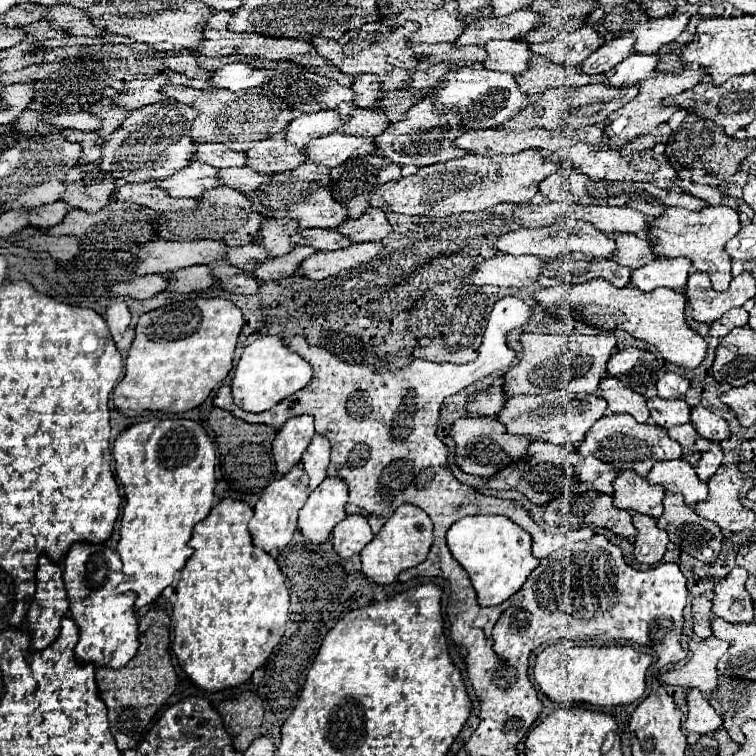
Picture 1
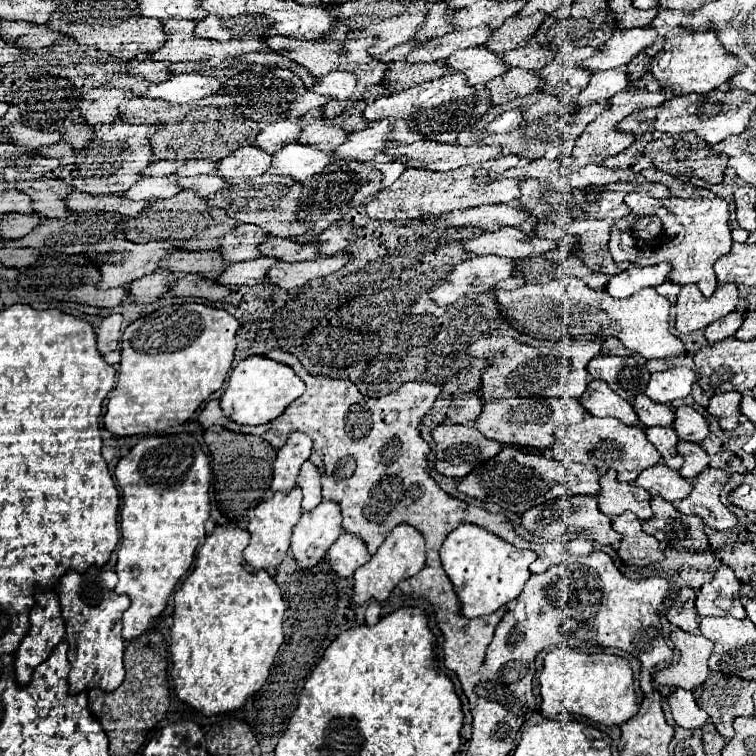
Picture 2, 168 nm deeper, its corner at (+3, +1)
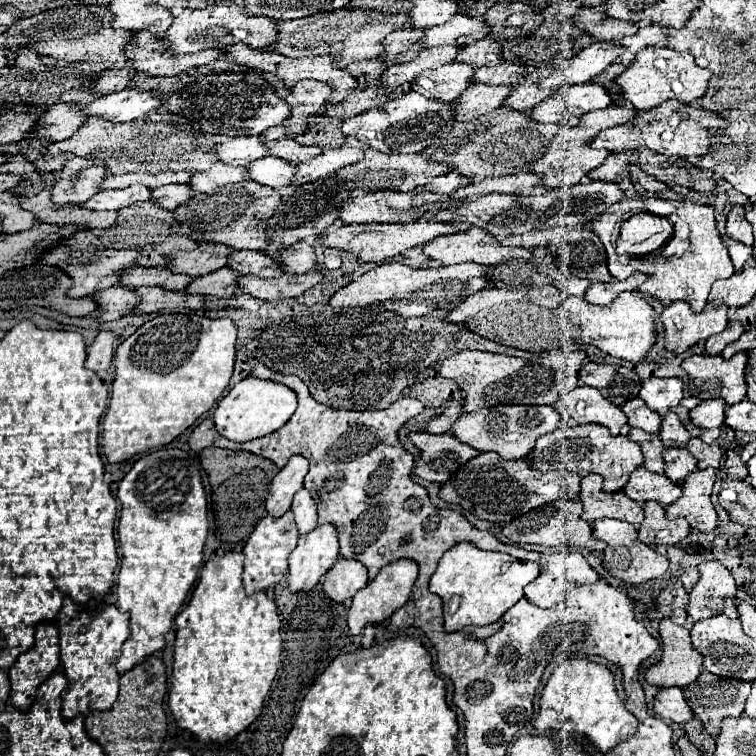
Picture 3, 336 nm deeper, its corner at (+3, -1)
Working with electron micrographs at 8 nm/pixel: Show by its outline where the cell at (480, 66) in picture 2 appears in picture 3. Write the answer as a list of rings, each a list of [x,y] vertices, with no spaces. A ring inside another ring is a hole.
[[[445,63],[437,69],[425,69],[417,79],[411,83],[413,91],[423,93],[425,97],[435,97],[441,101],[455,101],[461,91],[471,87],[475,67],[469,67],[467,63]]]

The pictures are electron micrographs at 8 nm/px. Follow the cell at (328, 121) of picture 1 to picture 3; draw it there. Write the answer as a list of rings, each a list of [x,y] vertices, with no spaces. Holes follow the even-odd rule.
[[[247,135],[247,137],[227,137],[217,147],[219,159],[231,165],[249,165],[255,159],[269,155],[269,147],[263,135]]]

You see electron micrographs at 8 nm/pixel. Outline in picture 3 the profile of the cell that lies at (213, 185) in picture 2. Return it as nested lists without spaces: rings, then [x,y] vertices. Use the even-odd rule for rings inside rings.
[[[183,183],[183,185],[163,185],[163,187],[153,191],[153,201],[159,203],[161,207],[165,207],[165,209],[175,209],[181,203],[189,201],[193,195],[195,195],[195,191],[187,183]]]

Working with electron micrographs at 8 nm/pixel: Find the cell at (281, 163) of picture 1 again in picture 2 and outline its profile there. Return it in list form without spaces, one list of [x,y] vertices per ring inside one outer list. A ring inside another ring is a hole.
[[[253,143],[245,145],[233,151],[229,157],[217,161],[217,175],[225,179],[251,179],[269,171],[269,157],[271,155],[261,153],[261,149],[257,149]]]

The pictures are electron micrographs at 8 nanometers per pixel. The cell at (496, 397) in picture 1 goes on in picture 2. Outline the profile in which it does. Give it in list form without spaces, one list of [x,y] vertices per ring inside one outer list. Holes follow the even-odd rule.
[[[465,393],[457,399],[451,401],[449,409],[447,409],[447,419],[451,423],[459,423],[459,425],[471,425],[477,417],[477,413],[481,413],[481,399],[479,393]]]

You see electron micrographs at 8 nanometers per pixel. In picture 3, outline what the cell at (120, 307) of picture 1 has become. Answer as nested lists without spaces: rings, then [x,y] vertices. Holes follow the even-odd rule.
[[[99,331],[93,345],[87,349],[85,367],[103,373],[111,367],[113,355],[115,355],[115,337],[111,335],[111,331]]]

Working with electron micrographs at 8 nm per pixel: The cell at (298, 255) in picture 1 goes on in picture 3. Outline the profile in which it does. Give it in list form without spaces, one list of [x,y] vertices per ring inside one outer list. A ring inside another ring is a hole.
[[[223,267],[219,271],[213,271],[209,275],[203,275],[195,279],[189,285],[189,293],[199,293],[199,295],[213,295],[213,297],[231,297],[239,287],[237,279],[241,275],[229,271],[229,267]]]

